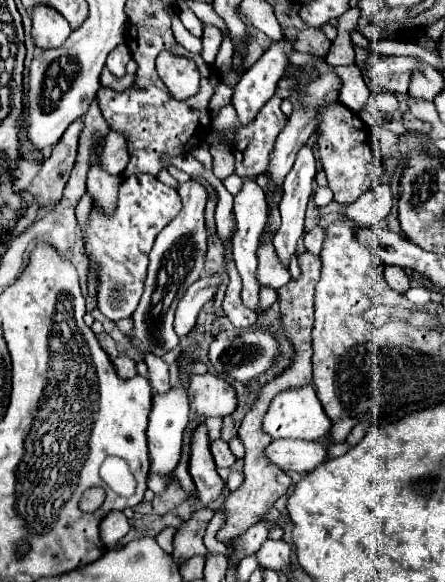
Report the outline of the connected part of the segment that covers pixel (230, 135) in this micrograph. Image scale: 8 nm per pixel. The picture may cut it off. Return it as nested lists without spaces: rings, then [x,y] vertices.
[[[272,97],[254,117],[254,121],[250,121],[248,125],[242,125],[238,121],[238,113],[234,113],[234,105],[226,105],[222,107],[214,117],[212,117],[212,127],[218,129],[226,141],[232,145],[232,153],[236,157],[236,173],[240,177],[256,177],[260,173],[266,173],[268,163],[270,163],[270,153],[274,151],[274,141],[278,137],[278,133],[284,129],[286,125],[286,115],[280,111],[280,103],[282,99]]]

